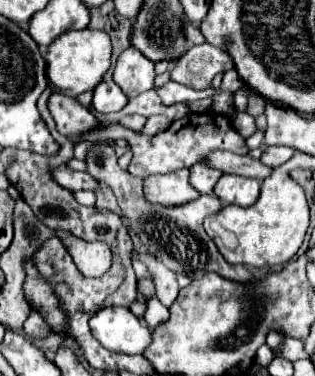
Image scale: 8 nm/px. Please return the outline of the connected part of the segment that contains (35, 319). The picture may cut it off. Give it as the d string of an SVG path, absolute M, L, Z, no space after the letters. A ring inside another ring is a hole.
M30 305L30 315L24 323L24 333L32 339L46 339L52 333L48 323L44 323L44 315L38 315L38 311L32 305Z

